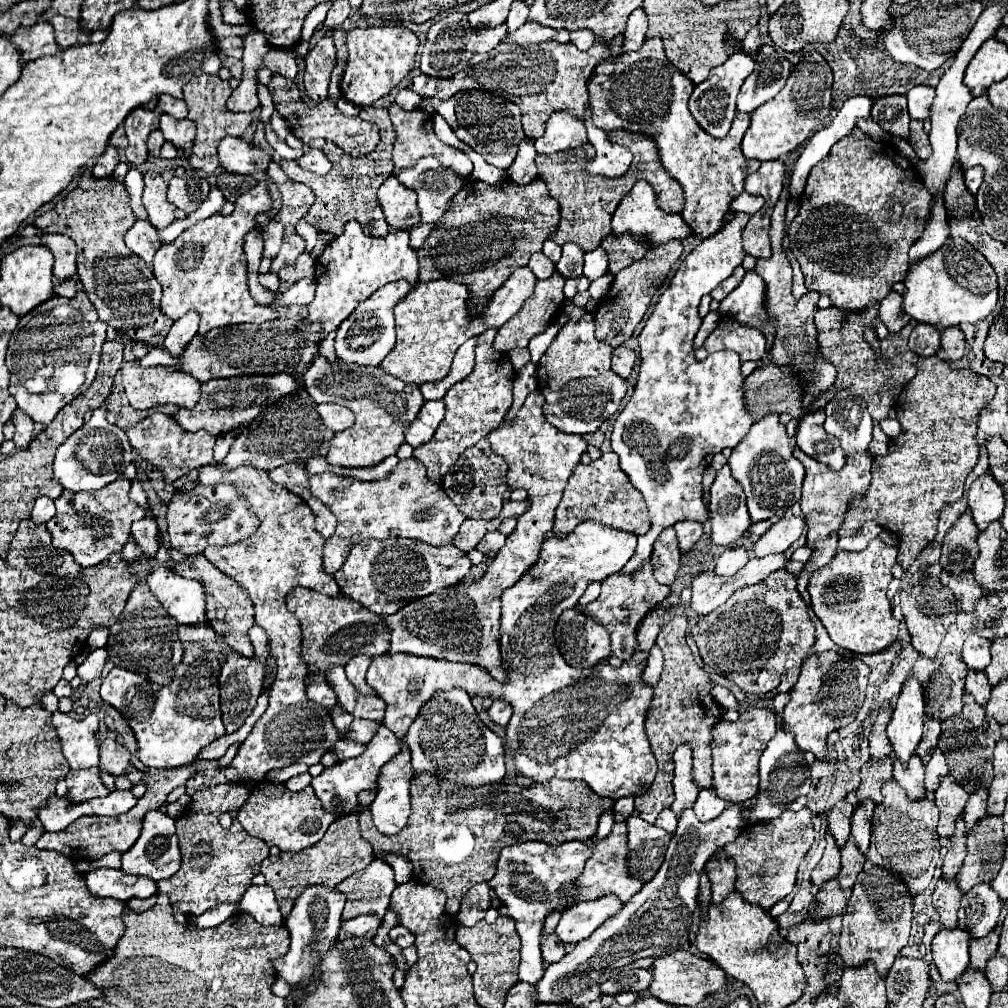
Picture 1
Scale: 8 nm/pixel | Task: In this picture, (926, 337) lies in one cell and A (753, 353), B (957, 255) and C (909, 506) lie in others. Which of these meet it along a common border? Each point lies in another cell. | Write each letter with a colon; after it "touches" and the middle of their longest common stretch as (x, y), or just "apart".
A: apart
B: touches (929, 325)
C: touches (927, 356)

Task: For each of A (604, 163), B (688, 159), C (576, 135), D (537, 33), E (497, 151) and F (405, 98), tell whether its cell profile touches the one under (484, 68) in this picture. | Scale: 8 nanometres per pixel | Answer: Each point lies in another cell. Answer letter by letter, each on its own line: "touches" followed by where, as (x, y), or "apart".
A: touches (585, 113)
B: touches (589, 78)
C: touches (558, 111)
D: touches (529, 45)
E: touches (493, 93)
F: touches (415, 92)

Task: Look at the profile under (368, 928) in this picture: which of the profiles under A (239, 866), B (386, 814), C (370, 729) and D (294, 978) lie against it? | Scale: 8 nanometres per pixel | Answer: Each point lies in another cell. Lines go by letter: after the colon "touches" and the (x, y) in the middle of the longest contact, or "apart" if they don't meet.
A: apart
B: apart
C: apart
D: touches (339, 929)

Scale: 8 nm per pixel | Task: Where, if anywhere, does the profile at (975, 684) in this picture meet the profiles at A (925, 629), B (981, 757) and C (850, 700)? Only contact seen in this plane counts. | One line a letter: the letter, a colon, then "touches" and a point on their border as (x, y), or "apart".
A: apart
B: touches (974, 698)
C: apart

